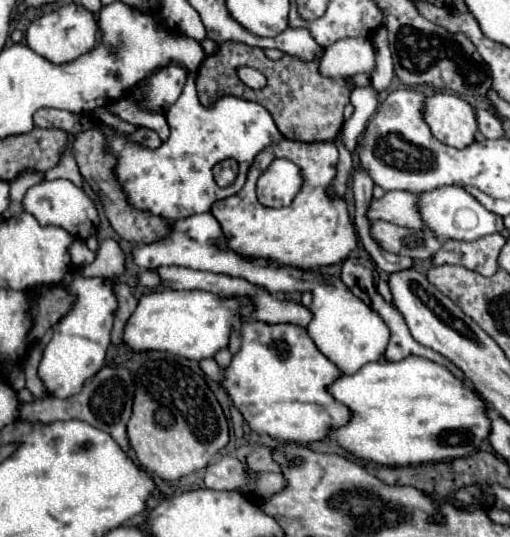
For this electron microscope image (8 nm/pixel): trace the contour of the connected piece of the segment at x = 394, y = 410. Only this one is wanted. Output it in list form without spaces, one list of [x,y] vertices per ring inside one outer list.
[[[409,357],[399,363],[389,363],[389,361],[367,363],[355,375],[341,375],[333,385],[329,385],[329,393],[339,403],[347,405],[353,413],[351,421],[345,427],[333,429],[329,433],[329,439],[337,441],[355,457],[369,459],[379,465],[403,467],[413,463],[467,457],[475,453],[491,433],[491,419],[487,417],[487,401],[481,395],[477,395],[477,391],[467,381],[457,379],[447,367],[429,361],[425,357]]]

